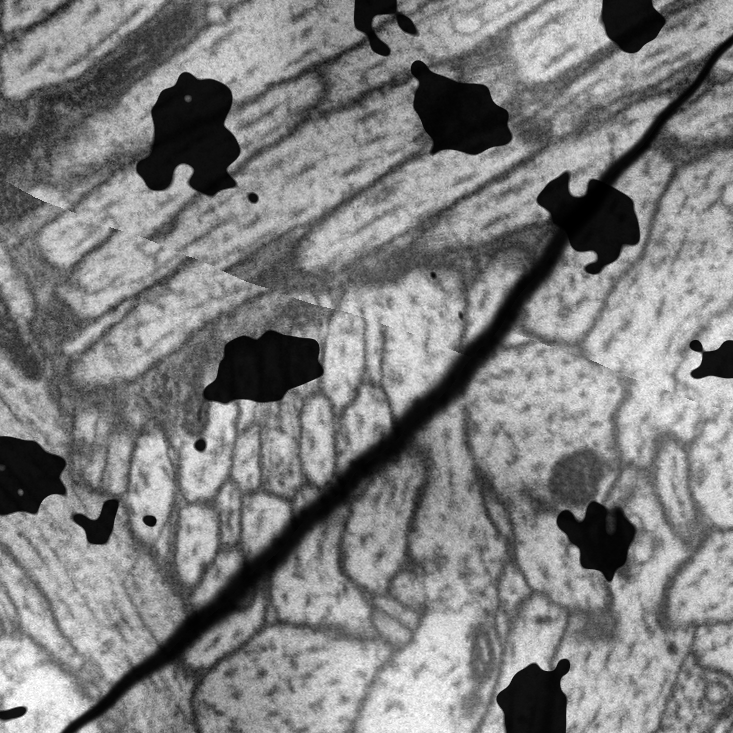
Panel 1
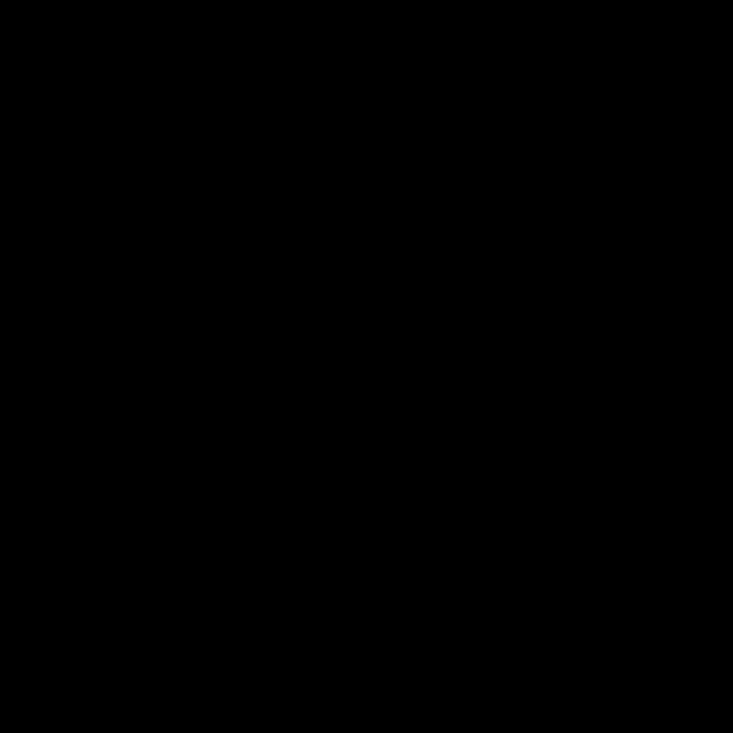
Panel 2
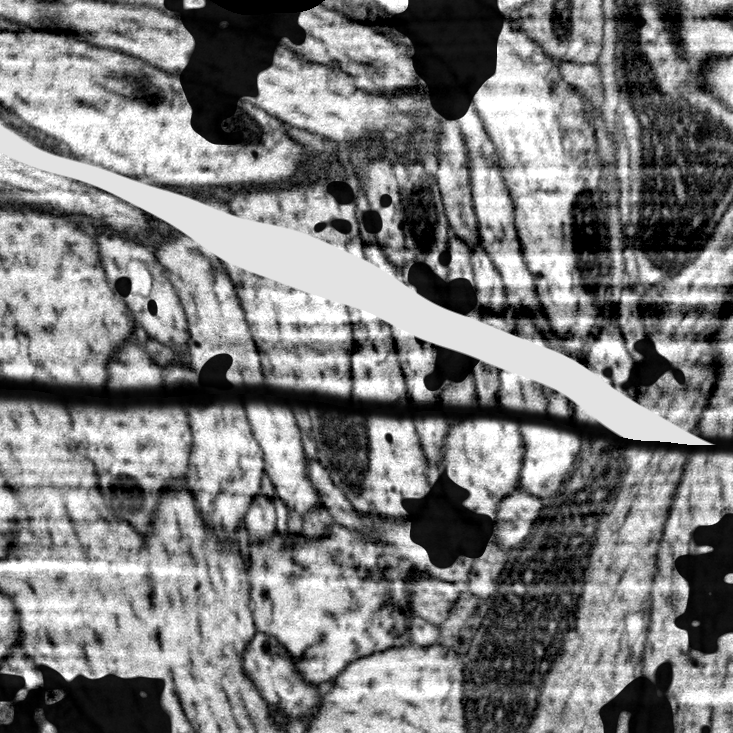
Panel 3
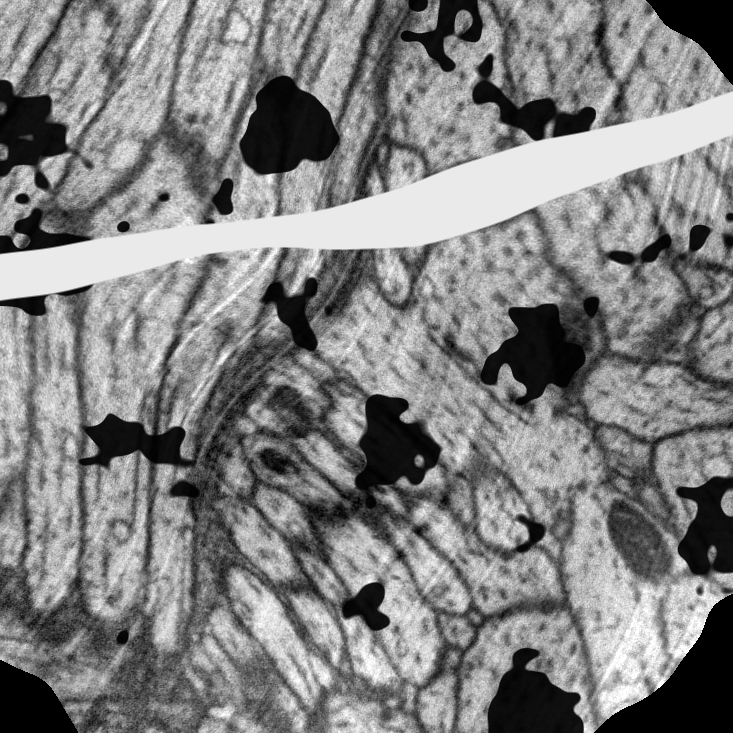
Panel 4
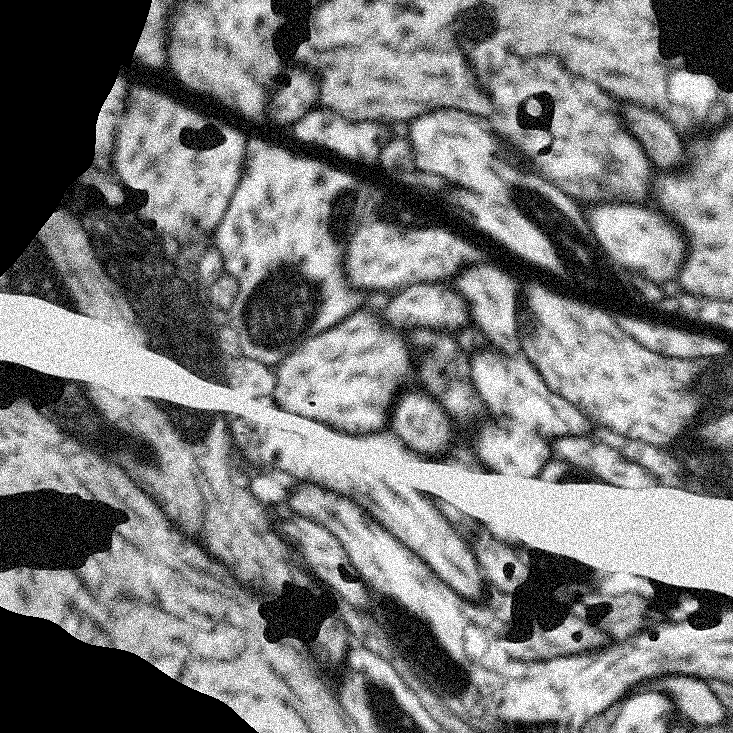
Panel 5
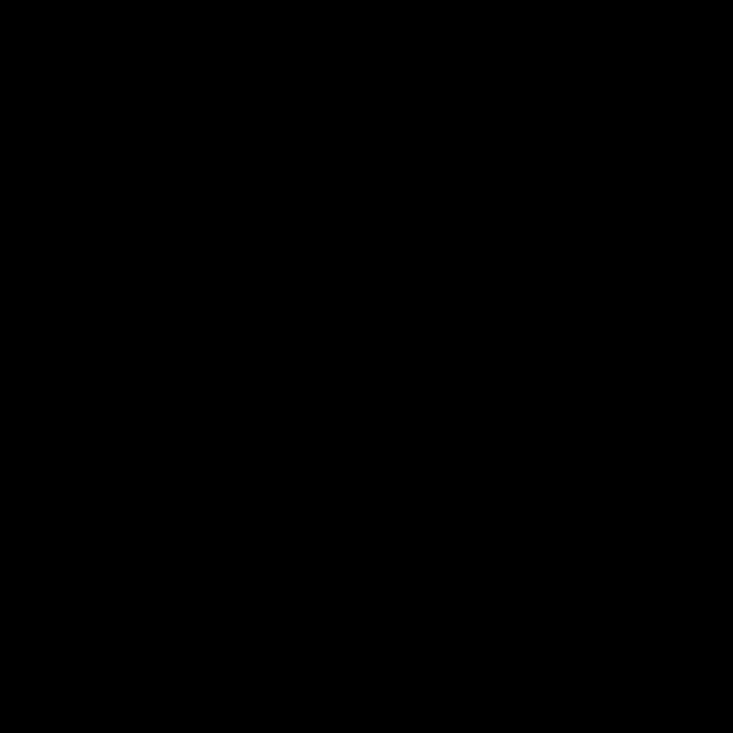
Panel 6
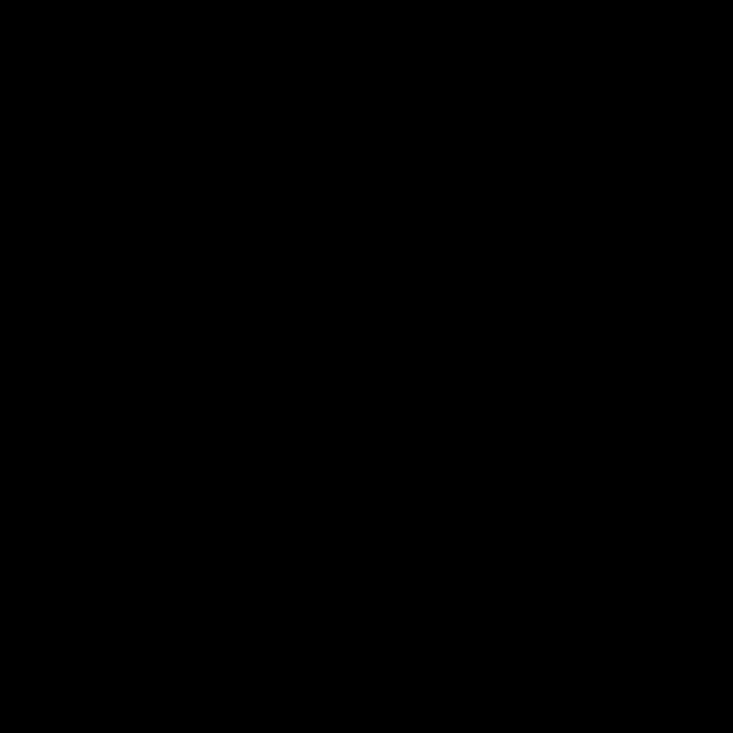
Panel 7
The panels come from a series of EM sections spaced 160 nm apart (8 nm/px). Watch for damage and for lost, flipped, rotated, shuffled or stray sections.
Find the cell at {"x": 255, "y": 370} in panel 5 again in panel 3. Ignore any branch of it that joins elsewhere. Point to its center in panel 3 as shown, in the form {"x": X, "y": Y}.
{"x": 518, "y": 511}

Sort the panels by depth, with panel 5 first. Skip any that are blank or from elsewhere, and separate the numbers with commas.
5, 3, 1, 4

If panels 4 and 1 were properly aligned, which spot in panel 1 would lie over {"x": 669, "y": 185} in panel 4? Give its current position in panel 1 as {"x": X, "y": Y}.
{"x": 710, "y": 457}

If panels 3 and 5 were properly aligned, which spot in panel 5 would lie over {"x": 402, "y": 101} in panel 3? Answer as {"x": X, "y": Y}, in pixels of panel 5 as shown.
{"x": 618, "y": 579}

